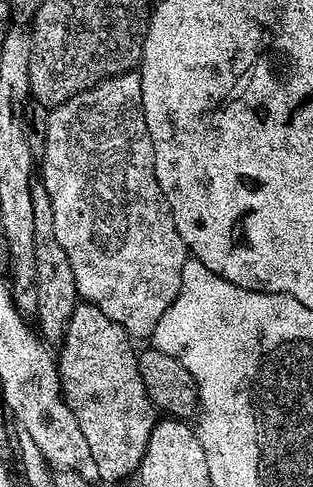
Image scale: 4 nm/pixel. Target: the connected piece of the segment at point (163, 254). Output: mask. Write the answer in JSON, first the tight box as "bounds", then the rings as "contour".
{"bounds":[41,71,189,338],"contour":[[[138,71],[103,80],[96,88],[50,109],[41,182],[51,195],[53,230],[57,230],[57,242],[69,257],[69,266],[73,266],[80,301],[97,306],[105,318],[113,318],[132,338],[150,337],[157,322],[161,322],[161,314],[169,310],[181,290],[181,270],[189,253],[157,182],[155,151],[143,113]]]}

